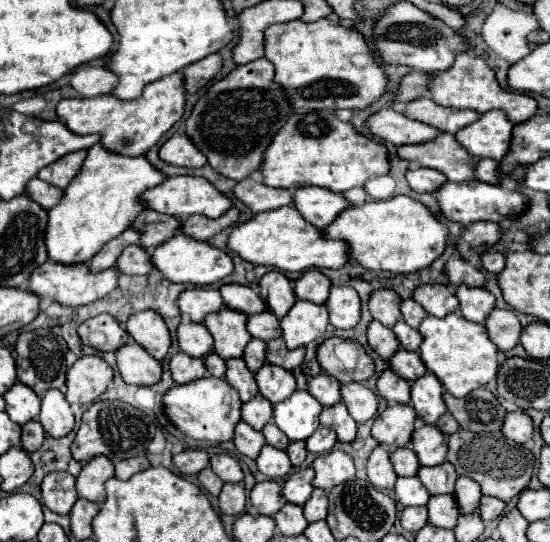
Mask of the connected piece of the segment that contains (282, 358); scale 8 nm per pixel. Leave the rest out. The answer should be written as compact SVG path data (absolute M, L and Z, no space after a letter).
M278 337L278 339L272 339L268 341L268 351L266 351L266 359L268 363L272 365L280 365L288 371L292 371L294 367L298 367L302 361L304 361L304 347L298 347L298 349L288 349L284 339Z

